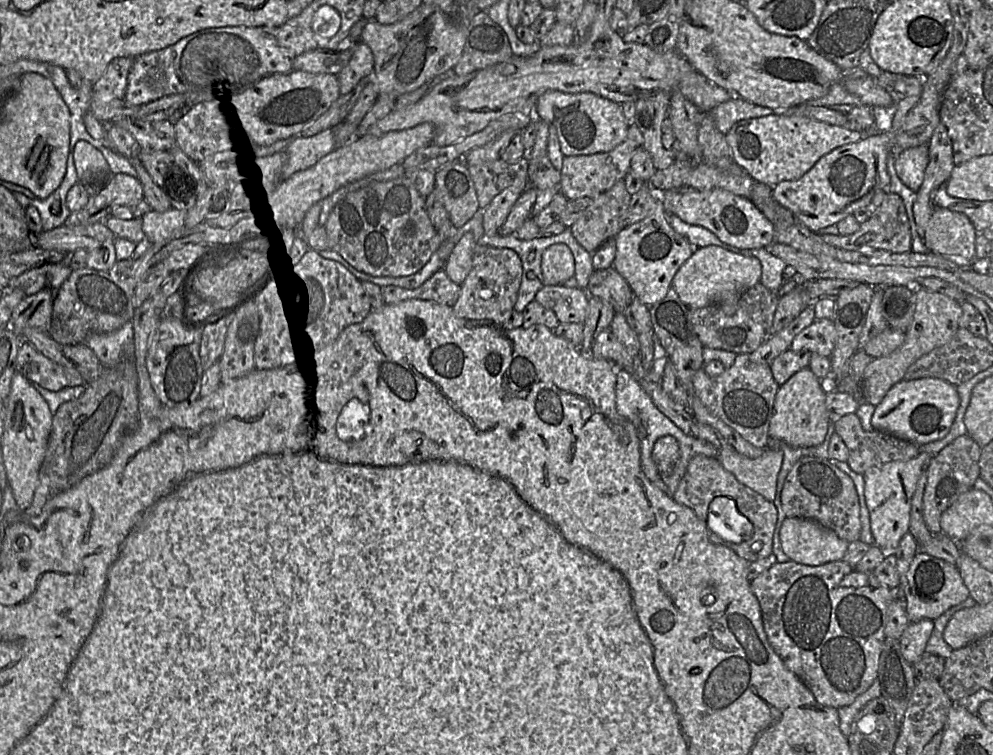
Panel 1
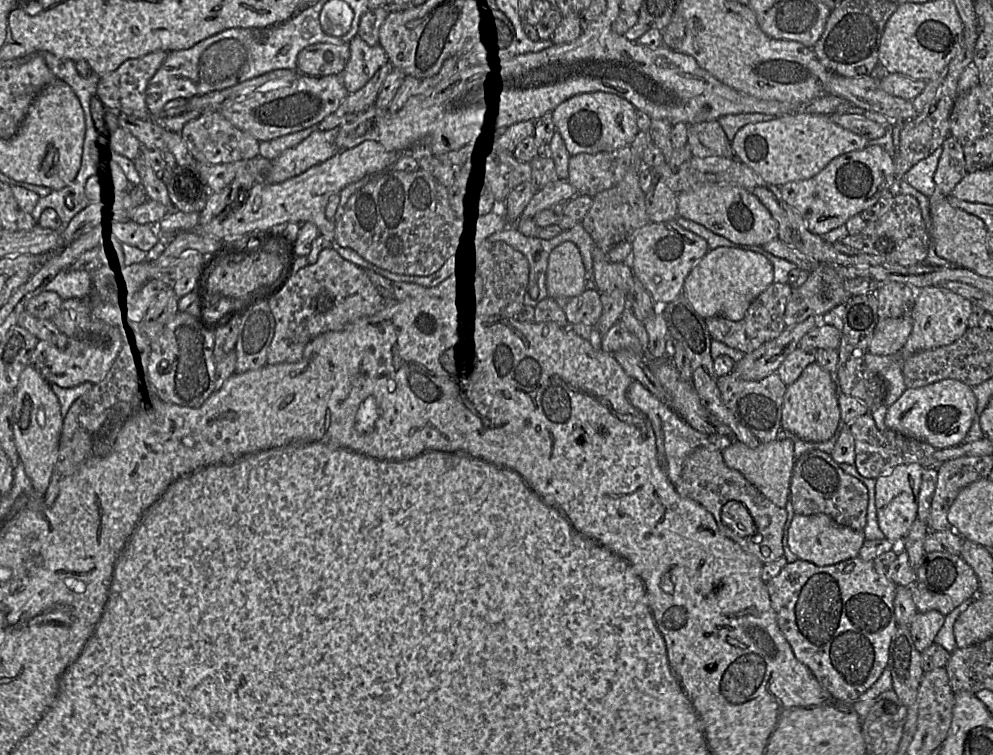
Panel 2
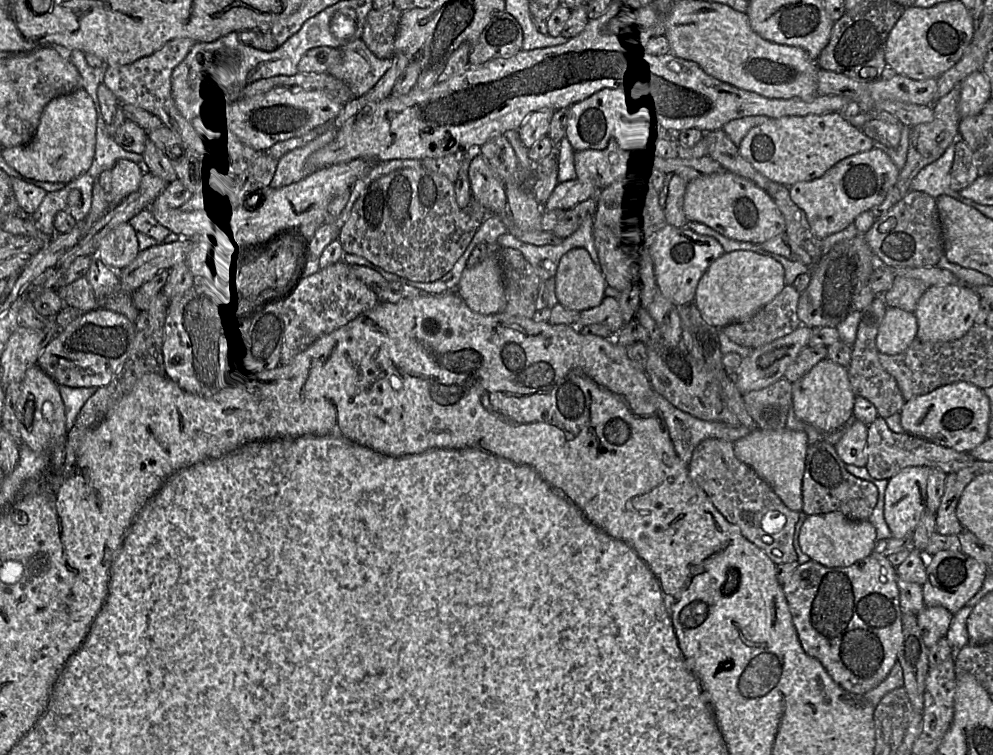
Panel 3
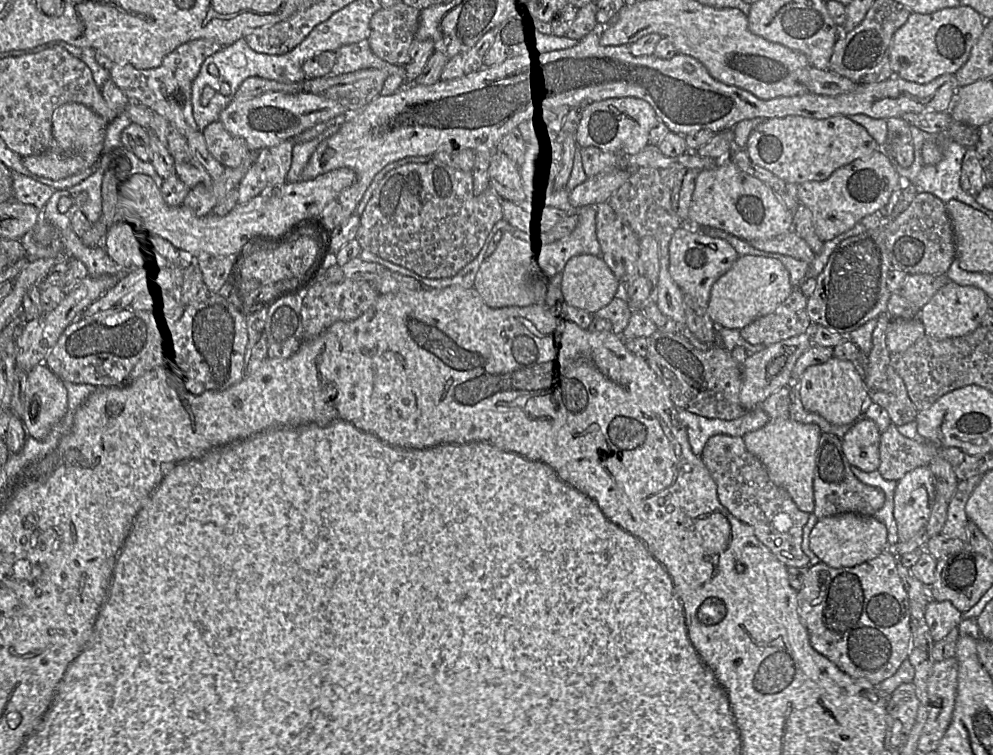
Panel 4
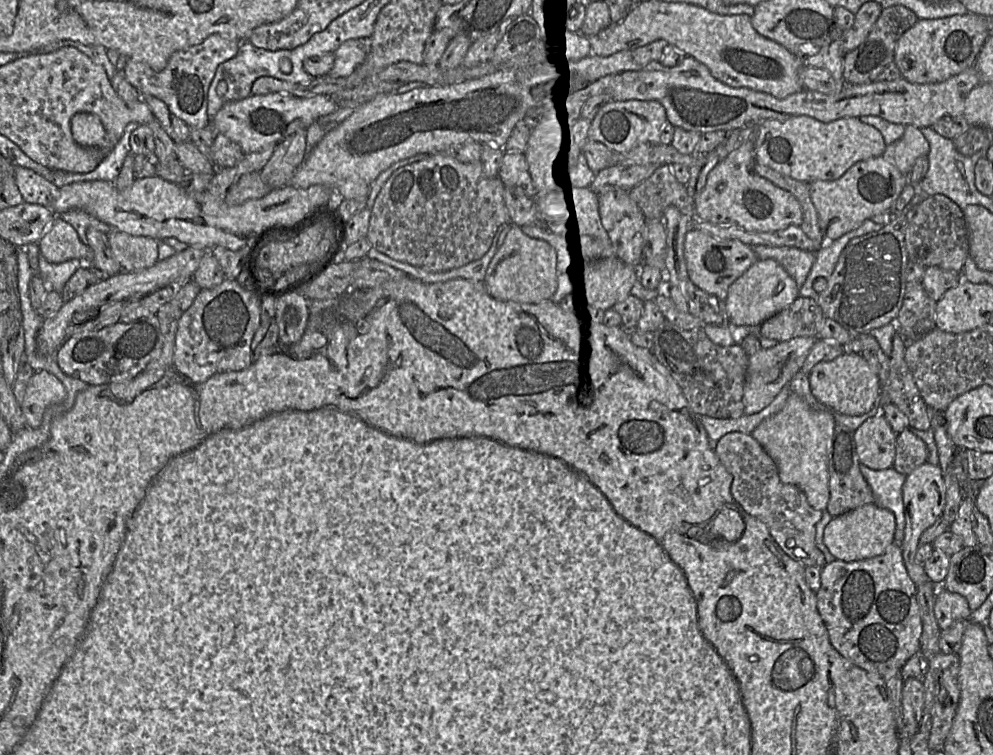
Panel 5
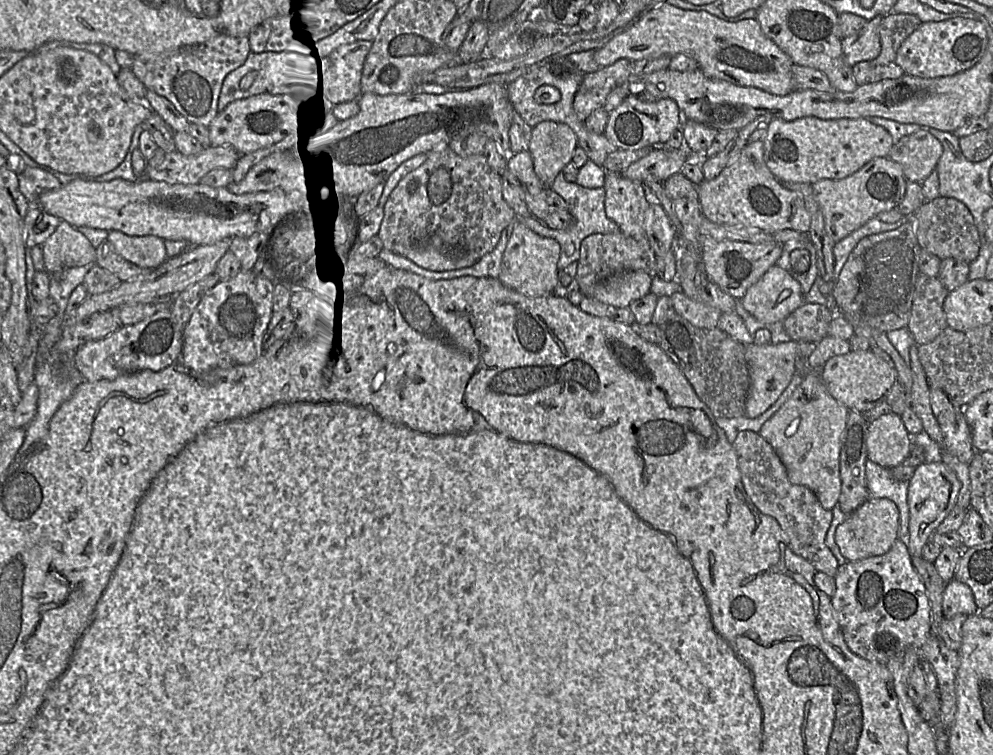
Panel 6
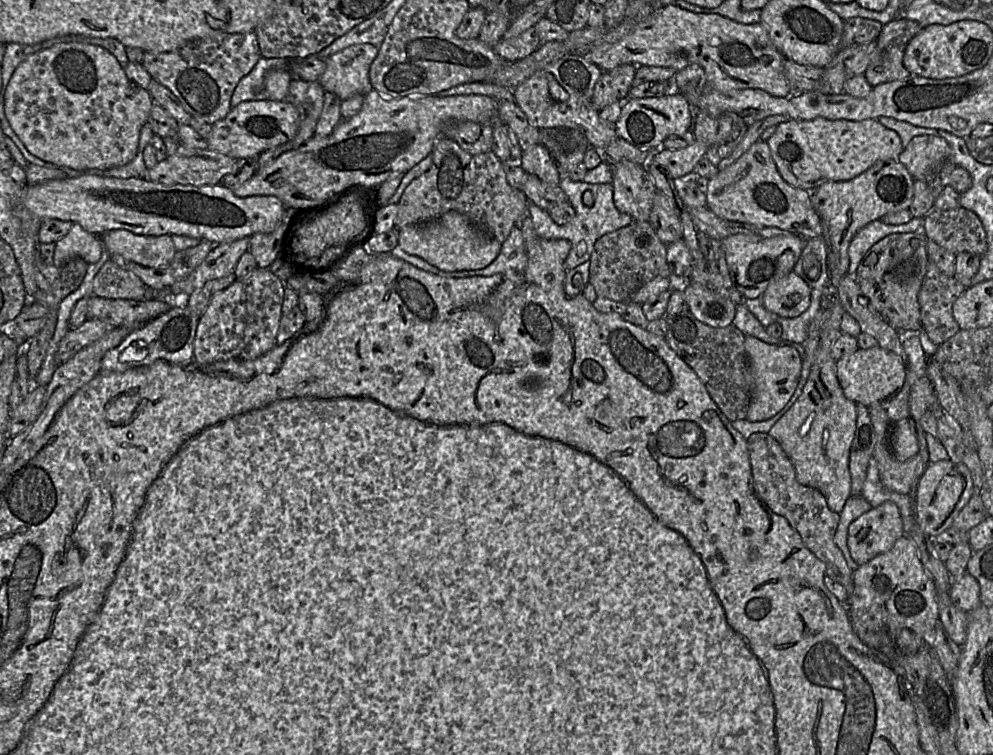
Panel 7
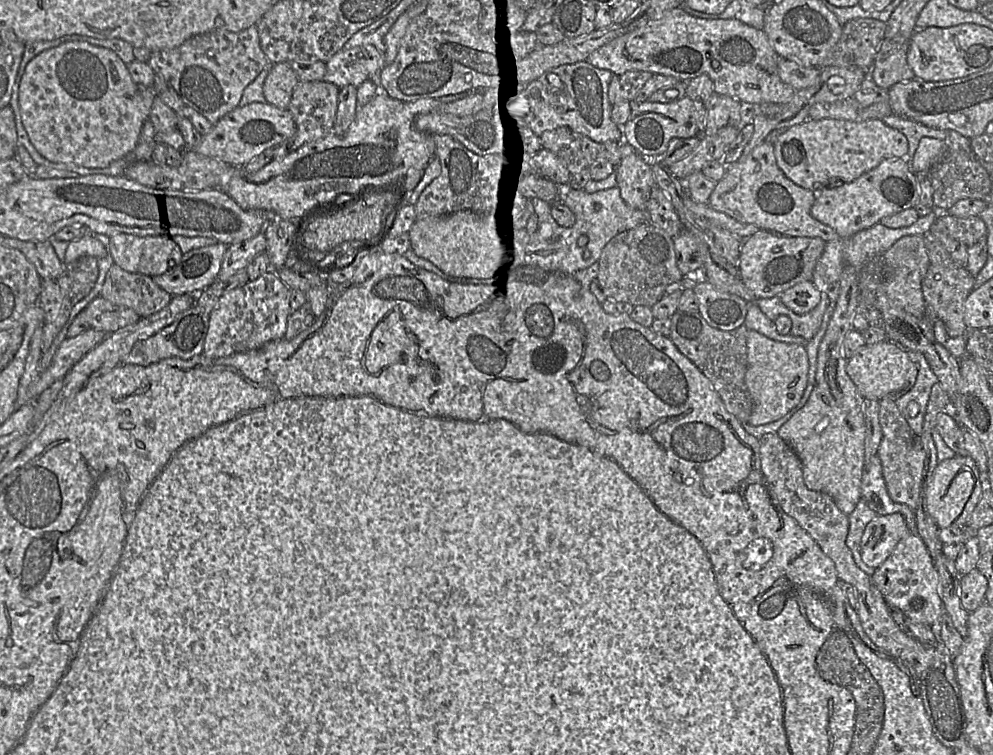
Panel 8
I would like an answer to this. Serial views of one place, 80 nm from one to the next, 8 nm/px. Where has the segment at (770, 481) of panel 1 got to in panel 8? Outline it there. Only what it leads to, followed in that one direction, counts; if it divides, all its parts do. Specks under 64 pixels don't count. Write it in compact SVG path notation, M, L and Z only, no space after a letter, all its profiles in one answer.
M846 265L838 282L839 297L828 329L819 345L815 385L806 404L796 411L777 431L777 435L798 456L806 486L828 494L846 515L861 499L861 482L865 468L865 398L858 392L846 372L847 358L842 355L845 335L852 330L852 319L858 312L858 270Z

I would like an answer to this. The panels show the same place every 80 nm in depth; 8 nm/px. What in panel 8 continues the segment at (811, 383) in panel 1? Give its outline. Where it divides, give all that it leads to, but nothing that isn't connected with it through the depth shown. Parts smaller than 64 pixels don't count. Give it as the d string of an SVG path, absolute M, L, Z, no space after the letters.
M886 340L873 345L865 345L847 359L846 372L865 399L891 398L896 400L913 387L918 368L909 357L909 350Z

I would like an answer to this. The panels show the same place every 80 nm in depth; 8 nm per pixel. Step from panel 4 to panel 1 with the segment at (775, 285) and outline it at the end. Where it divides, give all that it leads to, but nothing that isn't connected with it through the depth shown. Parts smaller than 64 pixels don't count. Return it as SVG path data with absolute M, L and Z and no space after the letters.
M718 246L696 247L689 259L679 268L672 281L672 289L690 308L711 304L736 305L742 293L760 282L761 263Z

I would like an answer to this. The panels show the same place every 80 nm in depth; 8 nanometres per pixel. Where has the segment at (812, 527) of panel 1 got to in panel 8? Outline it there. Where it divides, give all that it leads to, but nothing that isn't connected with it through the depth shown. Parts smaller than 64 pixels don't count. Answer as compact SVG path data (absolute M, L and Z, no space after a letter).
M900 513L876 515L866 525L861 537L862 561L873 569L879 567L909 533L909 527Z

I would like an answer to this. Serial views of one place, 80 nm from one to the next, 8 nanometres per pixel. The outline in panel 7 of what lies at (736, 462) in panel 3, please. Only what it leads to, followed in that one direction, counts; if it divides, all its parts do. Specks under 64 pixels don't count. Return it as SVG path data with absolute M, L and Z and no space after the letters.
M753 433L747 438L747 446L751 464L751 482L757 496L772 512L784 517L789 522L791 527L800 535L804 545L824 563L826 575L845 586L850 593L853 588L854 570L849 567L842 551L834 542L840 520L839 513L828 507L827 500L821 492L815 488L802 485L796 480L792 462L780 444L768 433Z

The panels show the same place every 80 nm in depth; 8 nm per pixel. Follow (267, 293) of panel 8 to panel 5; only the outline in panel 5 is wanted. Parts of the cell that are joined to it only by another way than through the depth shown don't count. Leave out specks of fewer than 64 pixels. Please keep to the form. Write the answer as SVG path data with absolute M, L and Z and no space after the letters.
M224 279L210 289L200 289L192 305L178 321L173 365L195 383L203 383L217 373L241 371L253 362L251 343L261 324L261 298L257 285L242 286L237 280Z

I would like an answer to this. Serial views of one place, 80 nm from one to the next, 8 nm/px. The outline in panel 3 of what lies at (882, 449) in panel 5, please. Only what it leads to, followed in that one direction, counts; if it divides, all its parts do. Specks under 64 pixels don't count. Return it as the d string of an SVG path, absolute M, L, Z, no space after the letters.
M852 420L846 426L848 426L846 432L835 444L837 454L845 464L865 467L868 425L858 420Z

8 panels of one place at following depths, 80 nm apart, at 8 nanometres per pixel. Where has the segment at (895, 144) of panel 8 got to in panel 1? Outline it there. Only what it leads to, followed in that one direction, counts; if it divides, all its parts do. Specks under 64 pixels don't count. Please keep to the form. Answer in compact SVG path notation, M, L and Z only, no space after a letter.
M773 114L739 121L724 137L736 165L753 180L775 186L782 181L801 178L826 154L841 146L859 142L864 135L807 117Z

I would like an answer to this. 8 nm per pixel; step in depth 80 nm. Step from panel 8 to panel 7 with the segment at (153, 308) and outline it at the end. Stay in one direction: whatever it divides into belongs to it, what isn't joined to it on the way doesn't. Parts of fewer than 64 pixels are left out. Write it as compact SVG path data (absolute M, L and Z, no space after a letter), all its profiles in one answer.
M109 259L106 263L103 264L103 266L100 268L96 276L94 277L92 293L97 297L108 298L108 299L126 299L126 300L141 301L154 298L155 291L160 290L152 290L134 273L121 268L114 261Z

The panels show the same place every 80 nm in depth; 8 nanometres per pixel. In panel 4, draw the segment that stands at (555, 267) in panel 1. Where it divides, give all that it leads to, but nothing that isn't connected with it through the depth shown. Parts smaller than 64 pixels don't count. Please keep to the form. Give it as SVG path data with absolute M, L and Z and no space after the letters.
M580 254L564 268L563 295L566 301L592 313L608 305L625 286L601 256Z

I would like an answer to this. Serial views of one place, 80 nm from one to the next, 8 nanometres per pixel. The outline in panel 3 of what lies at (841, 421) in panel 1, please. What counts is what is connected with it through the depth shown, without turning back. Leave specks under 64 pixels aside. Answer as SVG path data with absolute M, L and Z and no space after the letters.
M878 417L868 425L866 454L867 463L865 468L871 477L879 480L889 480L901 470L914 466L938 468L949 474L970 467L976 461L969 453L961 453L939 446L907 433L894 433L882 417Z

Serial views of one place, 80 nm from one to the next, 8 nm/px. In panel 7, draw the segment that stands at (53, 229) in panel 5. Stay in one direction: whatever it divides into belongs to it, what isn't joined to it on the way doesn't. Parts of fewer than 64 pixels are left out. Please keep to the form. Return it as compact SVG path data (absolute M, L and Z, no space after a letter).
M73 223L68 234L55 242L52 263L60 268L77 257L92 264L101 258L101 245L97 235Z

